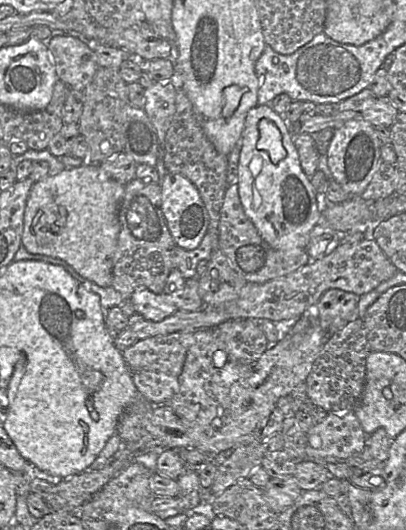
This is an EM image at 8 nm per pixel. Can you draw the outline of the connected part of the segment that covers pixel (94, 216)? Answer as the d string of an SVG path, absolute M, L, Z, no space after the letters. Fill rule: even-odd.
M83 164L65 168L57 175L47 175L34 182L24 211L22 246L32 254L59 258L69 264L80 276L101 287L112 283L113 258L121 229L119 209L125 185L109 177L99 164Z

